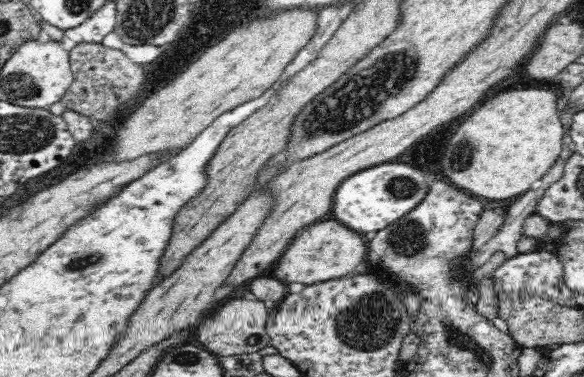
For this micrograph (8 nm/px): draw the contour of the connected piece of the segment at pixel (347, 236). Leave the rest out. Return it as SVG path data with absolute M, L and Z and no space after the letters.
M326 220L320 224L306 226L302 234L298 234L298 238L286 248L284 256L278 260L274 276L284 282L302 282L302 284L342 278L354 272L358 264L364 262L366 254L368 254L366 242L354 230L348 230L346 226L336 221Z

